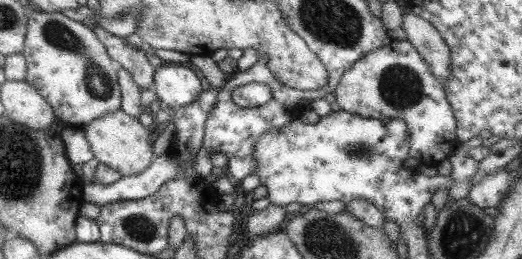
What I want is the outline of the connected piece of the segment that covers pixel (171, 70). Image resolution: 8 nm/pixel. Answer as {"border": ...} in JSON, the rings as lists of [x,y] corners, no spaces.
{"border":[[[165,62],[156,68],[153,79],[153,89],[163,106],[185,107],[204,92],[201,79],[189,64]]]}

